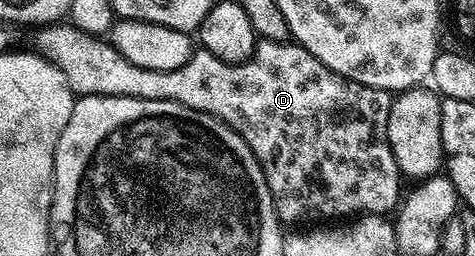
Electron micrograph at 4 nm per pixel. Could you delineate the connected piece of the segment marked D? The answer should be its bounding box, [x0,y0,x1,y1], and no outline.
[40,21,399,225]

